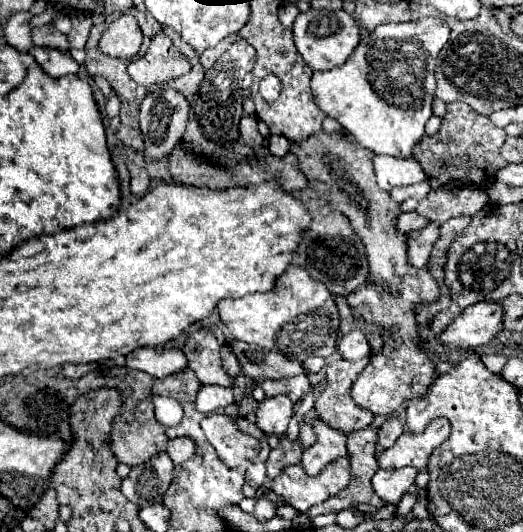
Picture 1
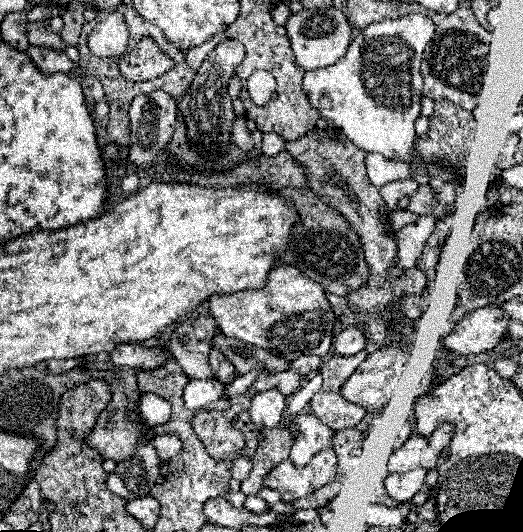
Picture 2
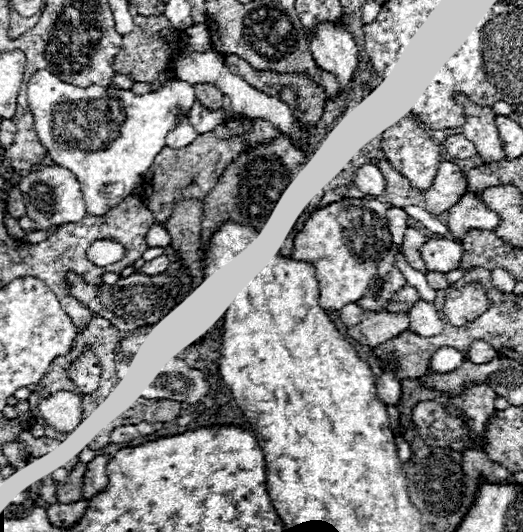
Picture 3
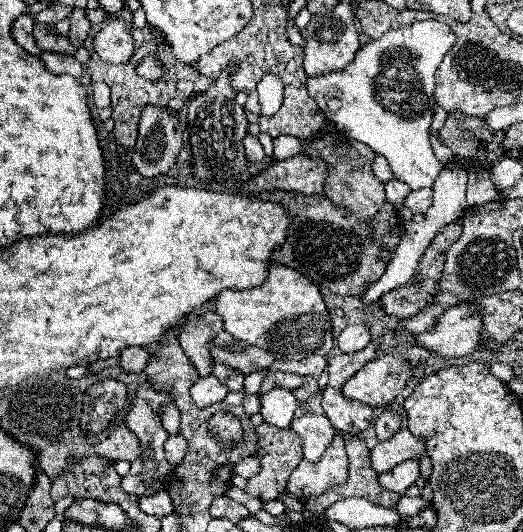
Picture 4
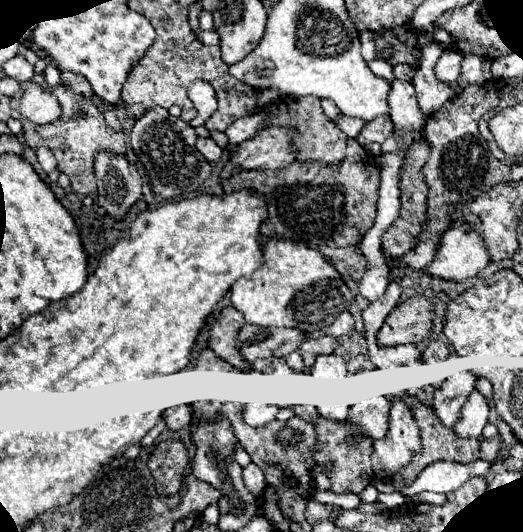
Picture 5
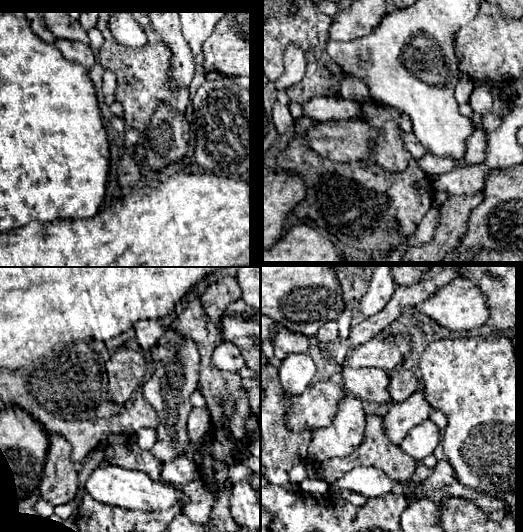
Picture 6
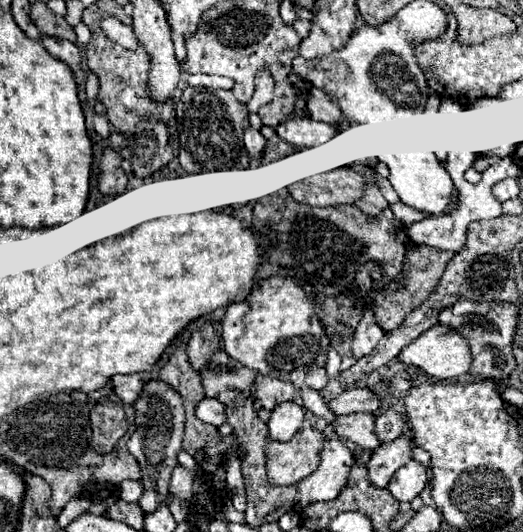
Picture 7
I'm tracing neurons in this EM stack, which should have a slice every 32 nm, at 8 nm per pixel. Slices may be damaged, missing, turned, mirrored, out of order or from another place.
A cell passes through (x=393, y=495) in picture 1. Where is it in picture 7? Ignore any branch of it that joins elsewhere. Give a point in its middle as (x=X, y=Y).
(x=408, y=483)

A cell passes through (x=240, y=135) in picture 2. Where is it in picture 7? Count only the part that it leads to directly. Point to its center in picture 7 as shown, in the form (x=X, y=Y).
(x=254, y=143)

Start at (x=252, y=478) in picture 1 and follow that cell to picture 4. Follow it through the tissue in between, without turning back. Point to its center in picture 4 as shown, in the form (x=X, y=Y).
(x=248, y=468)

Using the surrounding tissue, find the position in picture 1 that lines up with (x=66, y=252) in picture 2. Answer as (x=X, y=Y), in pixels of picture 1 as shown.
(x=76, y=255)

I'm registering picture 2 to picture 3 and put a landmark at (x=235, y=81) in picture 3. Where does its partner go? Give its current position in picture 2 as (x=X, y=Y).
(x=429, y=226)

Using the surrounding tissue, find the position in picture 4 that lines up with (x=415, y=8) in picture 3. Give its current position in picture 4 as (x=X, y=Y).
(x=498, y=415)

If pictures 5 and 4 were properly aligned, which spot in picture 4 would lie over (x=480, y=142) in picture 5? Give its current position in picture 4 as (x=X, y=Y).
(x=507, y=249)

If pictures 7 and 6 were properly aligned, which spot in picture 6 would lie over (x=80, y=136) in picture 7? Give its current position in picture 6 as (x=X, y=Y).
(x=95, y=133)

